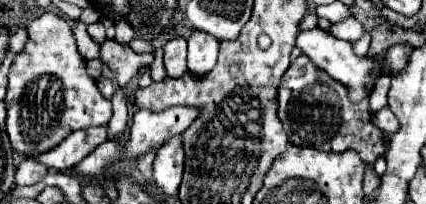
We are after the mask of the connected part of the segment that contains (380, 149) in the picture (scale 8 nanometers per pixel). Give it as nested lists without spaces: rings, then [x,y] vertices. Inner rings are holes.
[[[304,53],[288,67],[288,73],[284,73],[278,105],[280,121],[288,133],[290,143],[296,147],[314,147],[332,153],[344,153],[346,149],[352,149],[368,167],[372,167],[374,161],[386,153],[384,133],[372,123],[368,99],[352,103],[344,85],[318,69]]]

